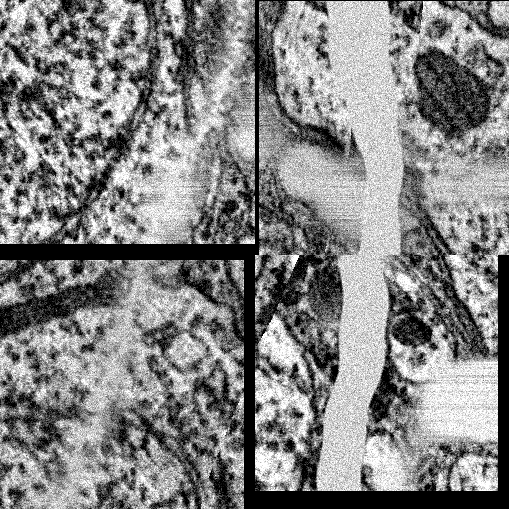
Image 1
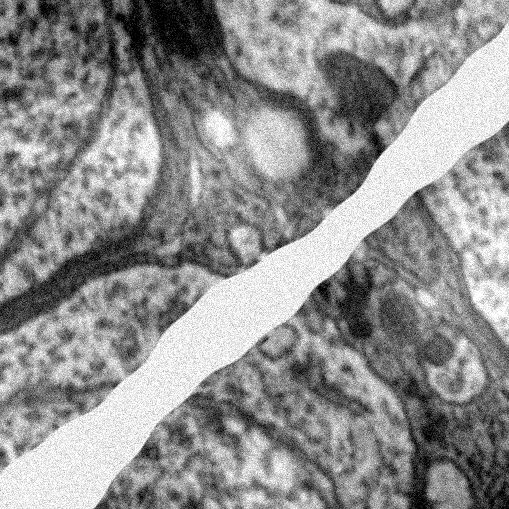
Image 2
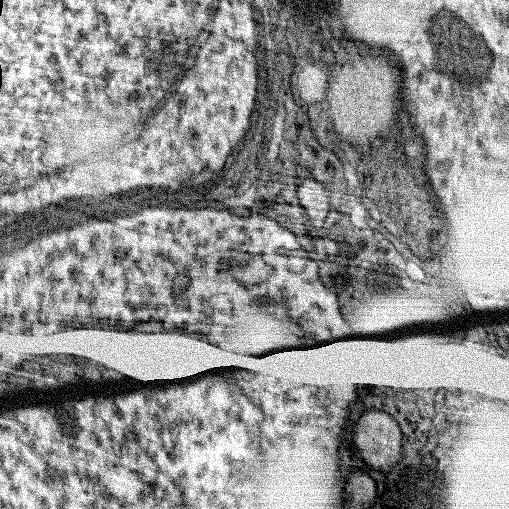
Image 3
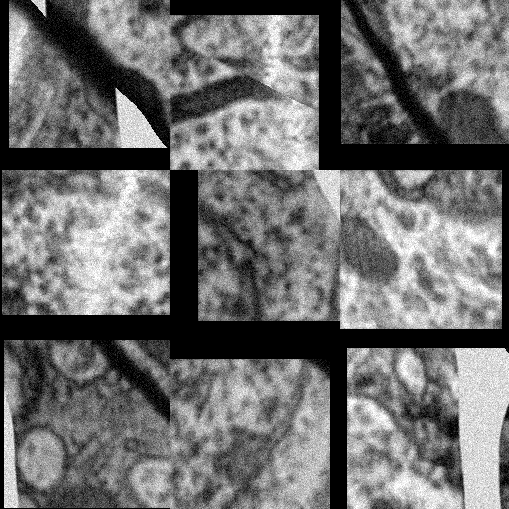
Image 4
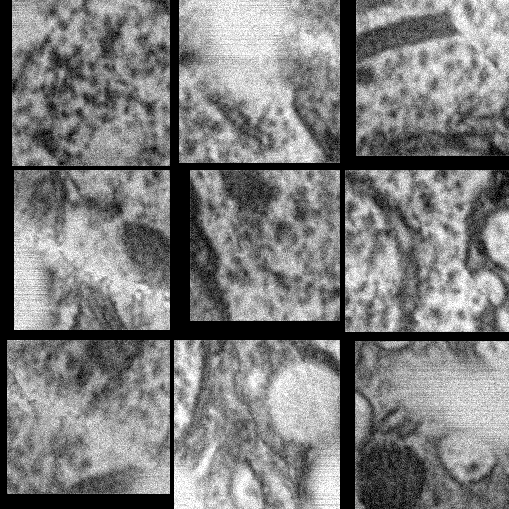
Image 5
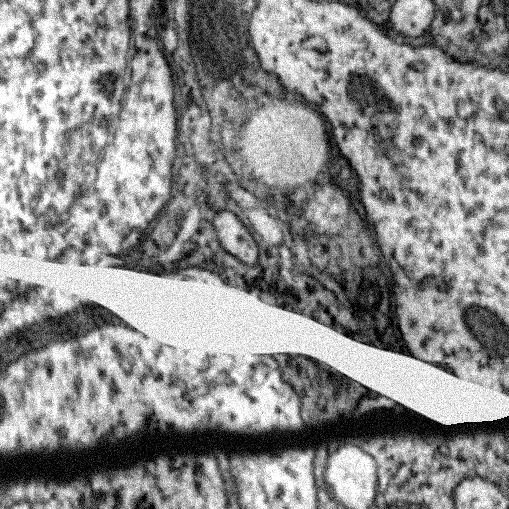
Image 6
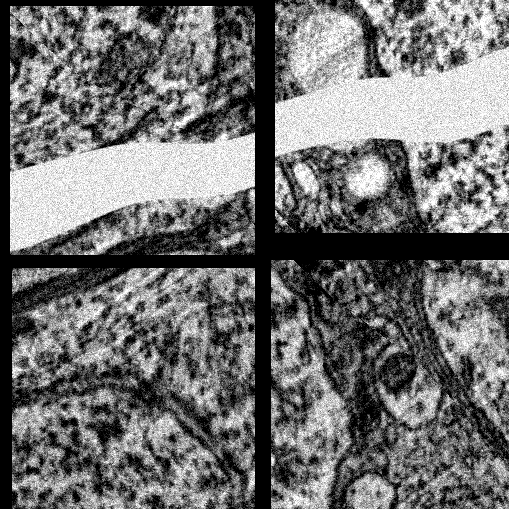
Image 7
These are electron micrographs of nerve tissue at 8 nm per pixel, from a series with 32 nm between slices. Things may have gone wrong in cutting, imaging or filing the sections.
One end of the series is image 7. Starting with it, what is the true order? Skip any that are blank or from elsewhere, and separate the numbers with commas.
7, 6, 5, 4, 3, 2, 1

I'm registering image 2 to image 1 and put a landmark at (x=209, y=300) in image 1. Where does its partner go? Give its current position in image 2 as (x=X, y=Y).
(x=210, y=273)

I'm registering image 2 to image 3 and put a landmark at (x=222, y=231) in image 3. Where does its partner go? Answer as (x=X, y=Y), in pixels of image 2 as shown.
(x=156, y=285)

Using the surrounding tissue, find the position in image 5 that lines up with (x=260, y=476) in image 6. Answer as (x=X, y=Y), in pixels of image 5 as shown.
(x=436, y=260)

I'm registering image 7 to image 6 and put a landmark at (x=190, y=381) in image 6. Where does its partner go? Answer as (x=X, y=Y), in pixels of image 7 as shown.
(x=216, y=297)

